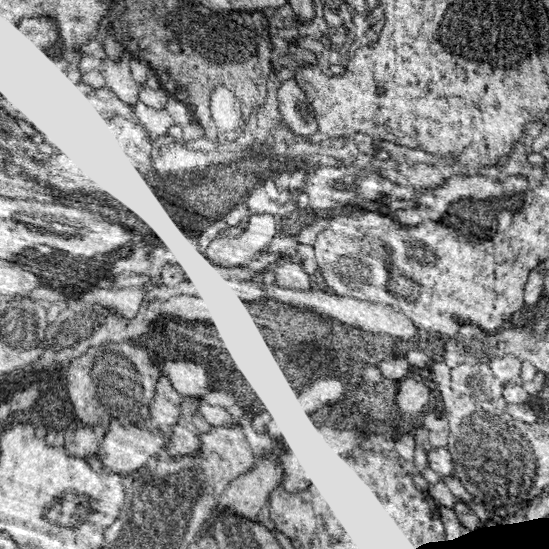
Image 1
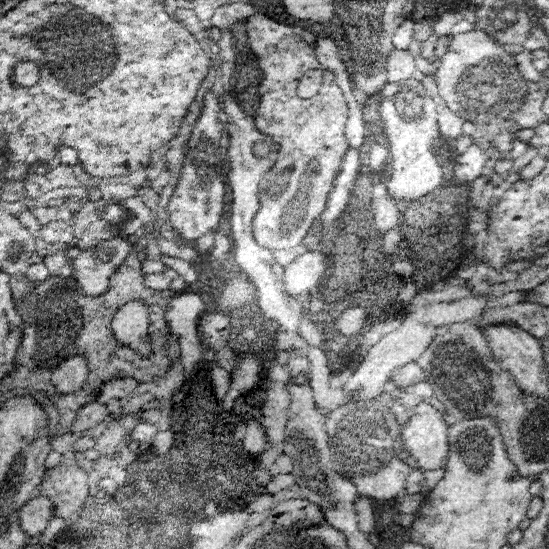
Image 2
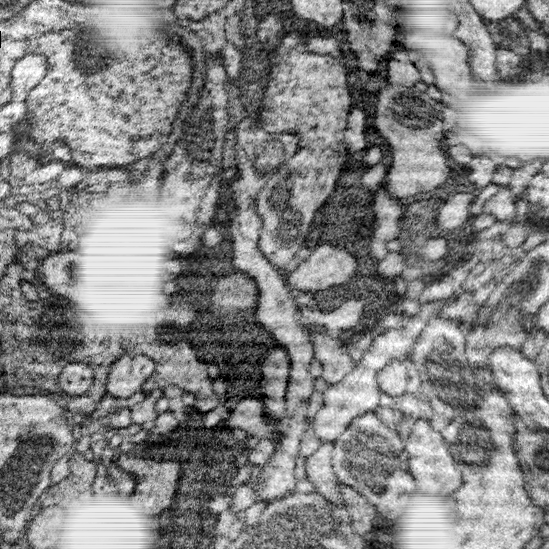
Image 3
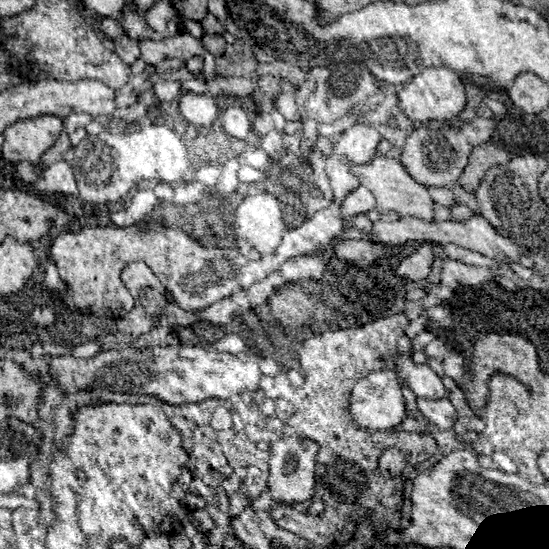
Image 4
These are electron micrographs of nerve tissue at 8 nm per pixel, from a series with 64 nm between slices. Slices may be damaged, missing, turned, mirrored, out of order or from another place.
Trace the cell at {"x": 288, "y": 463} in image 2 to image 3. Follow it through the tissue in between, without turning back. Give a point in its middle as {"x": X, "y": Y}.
{"x": 258, "y": 158}

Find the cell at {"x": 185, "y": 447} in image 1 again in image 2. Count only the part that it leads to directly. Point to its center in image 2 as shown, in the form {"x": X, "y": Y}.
{"x": 411, "y": 374}

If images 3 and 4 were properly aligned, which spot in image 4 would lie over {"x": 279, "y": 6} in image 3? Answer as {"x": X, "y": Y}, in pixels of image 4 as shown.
{"x": 10, "y": 314}

